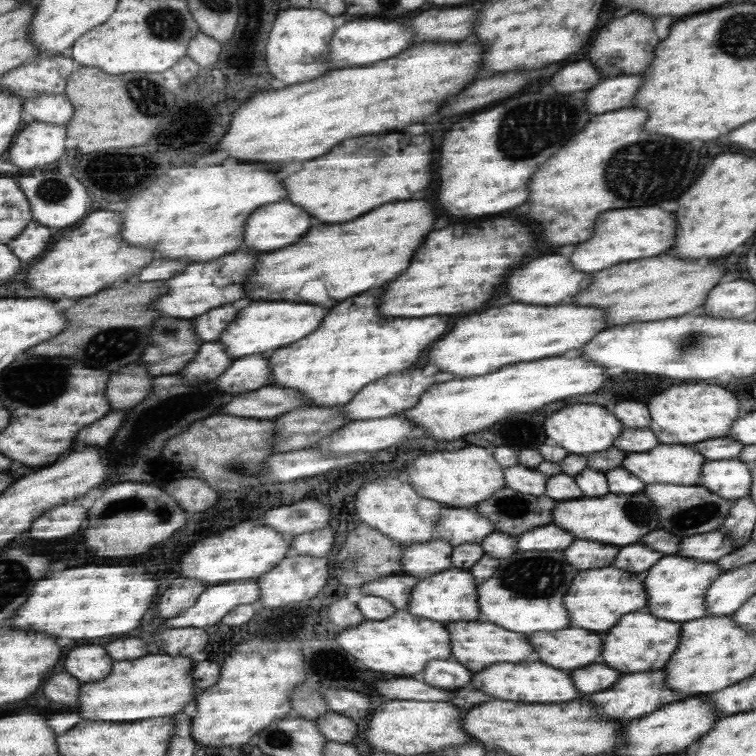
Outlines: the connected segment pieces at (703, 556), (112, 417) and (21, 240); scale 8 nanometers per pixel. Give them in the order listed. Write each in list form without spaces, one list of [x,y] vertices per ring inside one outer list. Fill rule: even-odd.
[[[720,530],[704,534],[693,534],[680,539],[678,555],[700,562],[716,562],[720,557],[732,552],[734,542]]]
[[[114,411],[106,418],[98,420],[98,424],[90,424],[90,428],[82,428],[78,432],[78,440],[74,440],[74,450],[80,448],[104,448],[114,433],[124,425],[128,413],[126,411]]]
[[[32,220],[32,224],[26,226],[26,232],[22,236],[18,235],[16,240],[10,241],[10,248],[18,252],[18,258],[22,262],[30,262],[34,258],[40,258],[52,242],[52,230],[46,225]]]

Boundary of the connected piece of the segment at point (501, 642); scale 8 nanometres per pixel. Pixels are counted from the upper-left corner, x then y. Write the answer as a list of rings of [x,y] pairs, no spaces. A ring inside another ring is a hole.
[[[451,622],[445,624],[450,632],[450,640],[454,640],[454,660],[462,660],[466,668],[474,668],[474,672],[494,664],[494,662],[526,662],[534,654],[526,636],[518,632],[504,630],[496,624],[488,622]]]

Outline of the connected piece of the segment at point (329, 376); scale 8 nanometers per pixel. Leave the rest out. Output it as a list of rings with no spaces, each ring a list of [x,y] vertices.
[[[366,292],[366,296],[354,296],[350,300],[344,300],[342,304],[334,306],[326,320],[322,320],[322,328],[318,332],[306,336],[306,340],[298,340],[298,344],[290,344],[278,352],[274,352],[268,358],[270,366],[270,382],[272,386],[292,388],[302,394],[304,400],[310,400],[312,406],[338,406],[348,404],[352,396],[364,388],[366,384],[374,382],[376,378],[382,378],[386,374],[402,372],[418,362],[418,358],[424,354],[424,350],[440,340],[446,330],[448,322],[444,322],[440,316],[432,318],[380,318],[376,314],[378,308],[378,294]]]

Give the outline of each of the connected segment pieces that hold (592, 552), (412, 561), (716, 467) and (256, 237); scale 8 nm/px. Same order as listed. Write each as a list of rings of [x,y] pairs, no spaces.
[[[576,540],[568,546],[568,550],[564,549],[563,552],[566,552],[566,558],[574,564],[574,568],[588,570],[588,568],[610,566],[618,548],[610,546],[610,544],[596,544],[596,542]]]
[[[432,539],[403,547],[402,568],[405,574],[422,579],[452,567],[454,548],[448,542]]]
[[[710,460],[706,461],[706,472],[702,472],[701,485],[710,492],[726,498],[736,500],[744,498],[750,493],[752,474],[746,462],[742,460]]]
[[[290,202],[266,204],[266,208],[250,213],[246,219],[246,246],[268,252],[294,244],[310,228],[310,214]]]

